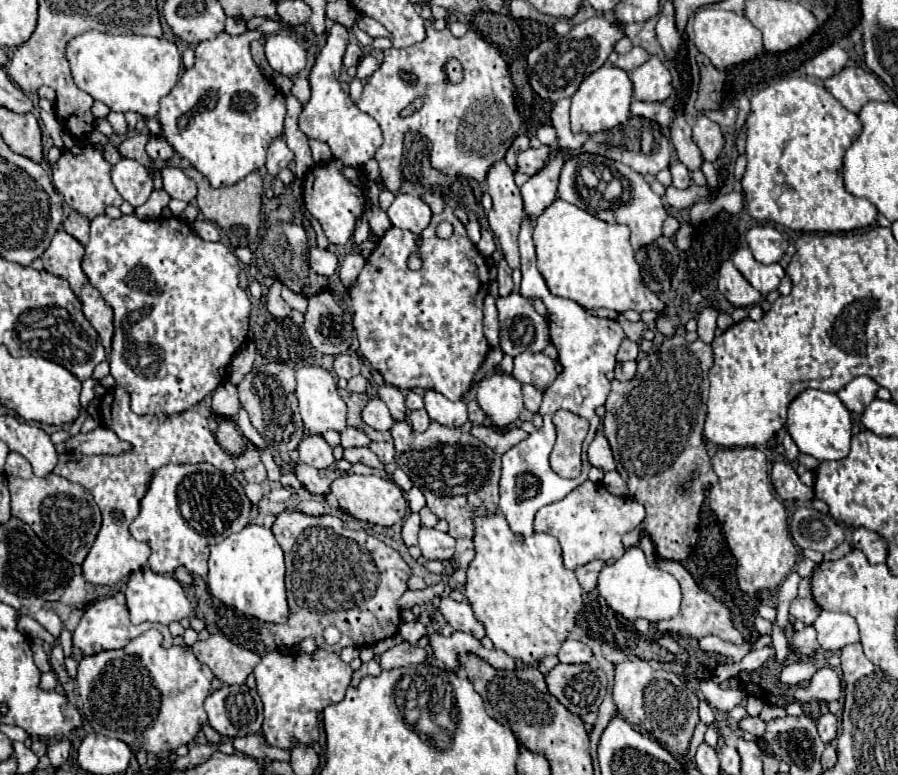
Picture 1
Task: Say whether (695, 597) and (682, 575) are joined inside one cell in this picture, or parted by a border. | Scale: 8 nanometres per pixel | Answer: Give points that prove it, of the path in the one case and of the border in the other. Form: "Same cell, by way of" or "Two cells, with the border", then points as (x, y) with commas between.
Same cell, by way of (691, 586)

